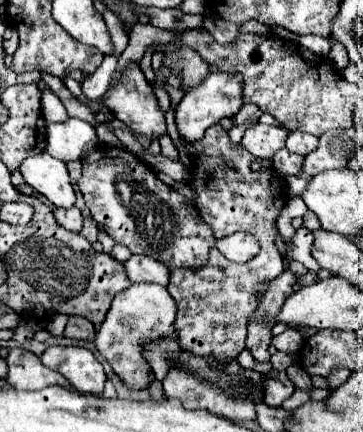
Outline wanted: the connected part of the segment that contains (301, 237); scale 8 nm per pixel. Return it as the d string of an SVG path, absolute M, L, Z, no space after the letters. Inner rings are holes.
M301 227L297 229L297 233L293 235L291 241L285 241L287 251L285 251L285 259L287 261L299 261L303 263L307 269L311 271L319 271L319 263L313 259L311 255L311 247L313 247L313 235L309 229Z

